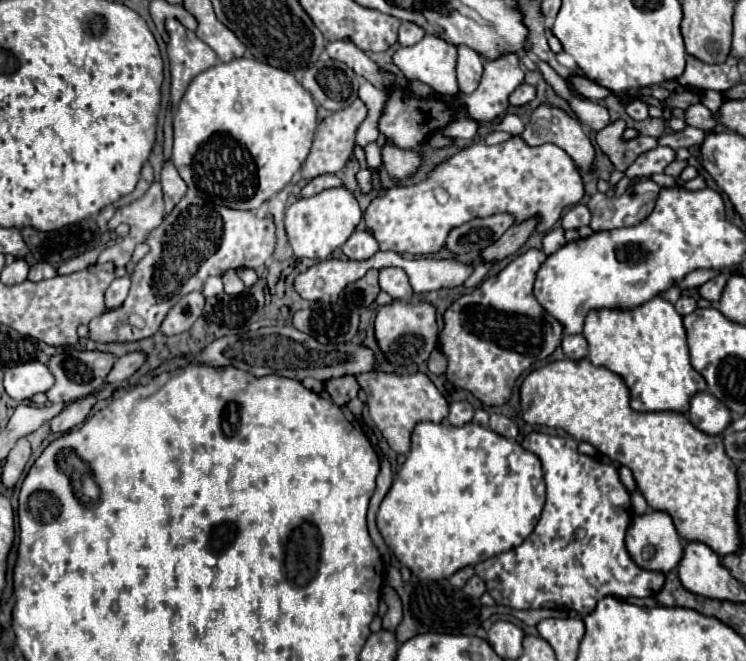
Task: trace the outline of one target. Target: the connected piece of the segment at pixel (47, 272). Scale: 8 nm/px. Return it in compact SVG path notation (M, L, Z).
M36 263L30 267L30 273L28 273L28 279L30 281L42 281L42 279L50 279L56 275L56 267L52 267L50 263Z

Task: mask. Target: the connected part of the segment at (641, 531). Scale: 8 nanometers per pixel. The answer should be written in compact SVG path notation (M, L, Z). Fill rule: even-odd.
M646 511L644 515L632 517L630 527L626 531L626 549L642 569L652 569L662 573L672 571L682 559L682 547L684 545L680 541L680 535L672 523L672 517L666 511ZM650 549L654 549L652 557L650 557Z

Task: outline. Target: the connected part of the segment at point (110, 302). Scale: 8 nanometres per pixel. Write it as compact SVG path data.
M118 277L110 283L108 291L106 291L106 307L108 309L116 309L124 303L126 295L128 295L128 289L130 289L130 279L128 277Z

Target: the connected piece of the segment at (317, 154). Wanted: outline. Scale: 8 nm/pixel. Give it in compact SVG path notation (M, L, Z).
M354 101L348 109L342 109L342 111L336 111L332 115L328 115L318 125L318 133L314 137L312 151L306 159L306 165L300 171L300 175L304 179L312 179L314 175L322 175L322 173L338 173L344 167L344 161L348 161L348 157L352 155L354 135L356 135L358 125L364 121L364 117L366 117L366 105L362 101Z

